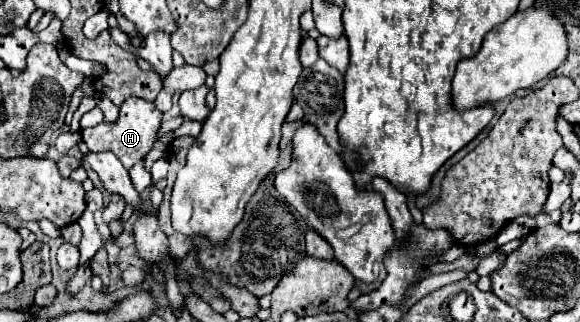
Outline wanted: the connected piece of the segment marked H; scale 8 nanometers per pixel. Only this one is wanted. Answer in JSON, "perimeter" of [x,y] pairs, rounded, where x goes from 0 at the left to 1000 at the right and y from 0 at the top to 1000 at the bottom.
{"perimeter":[[[219,304],[205,342],[205,373],[198,385],[174,379],[171,391],[140,404],[143,441],[160,472],[195,472],[212,503],[212,516],[222,528],[229,509],[243,503],[264,460],[271,435],[271,404],[278,391],[278,360],[281,354],[267,335],[267,323],[247,317],[243,304]]]}

